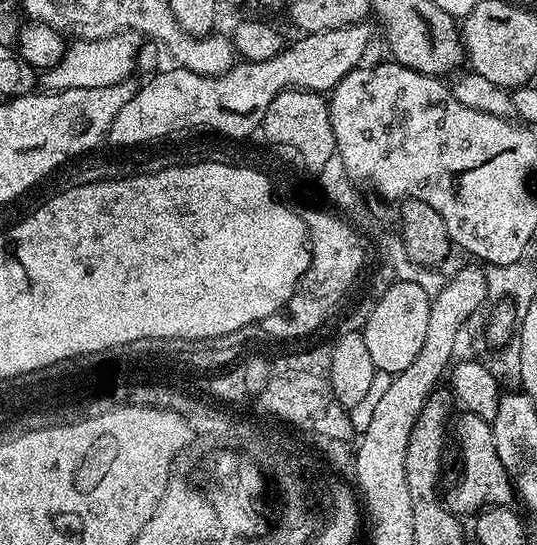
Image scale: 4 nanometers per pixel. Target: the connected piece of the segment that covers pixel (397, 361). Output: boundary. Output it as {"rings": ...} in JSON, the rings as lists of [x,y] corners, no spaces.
{"rings":[[[399,281],[391,285],[383,296],[373,300],[373,307],[361,333],[368,345],[375,371],[383,371],[393,377],[416,361],[416,353],[420,353],[424,337],[428,334],[431,298],[431,292],[426,292],[420,284]]]}

